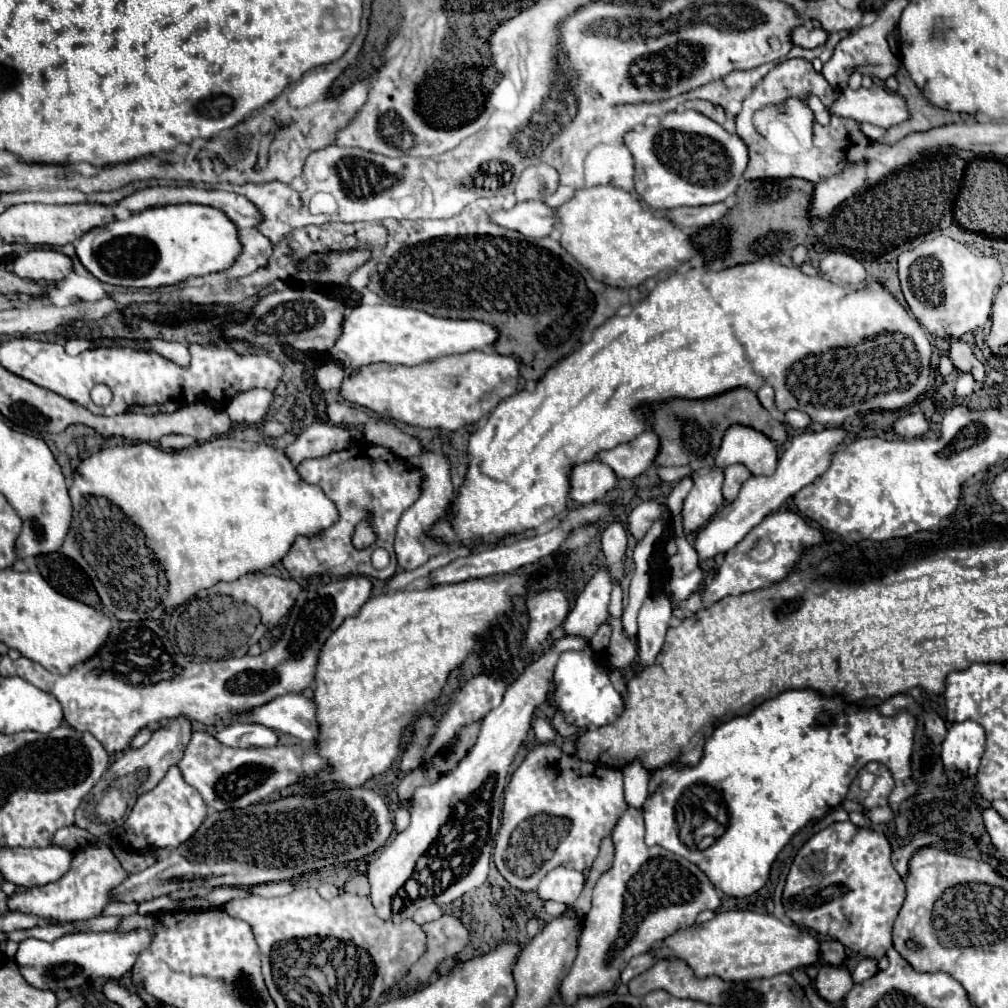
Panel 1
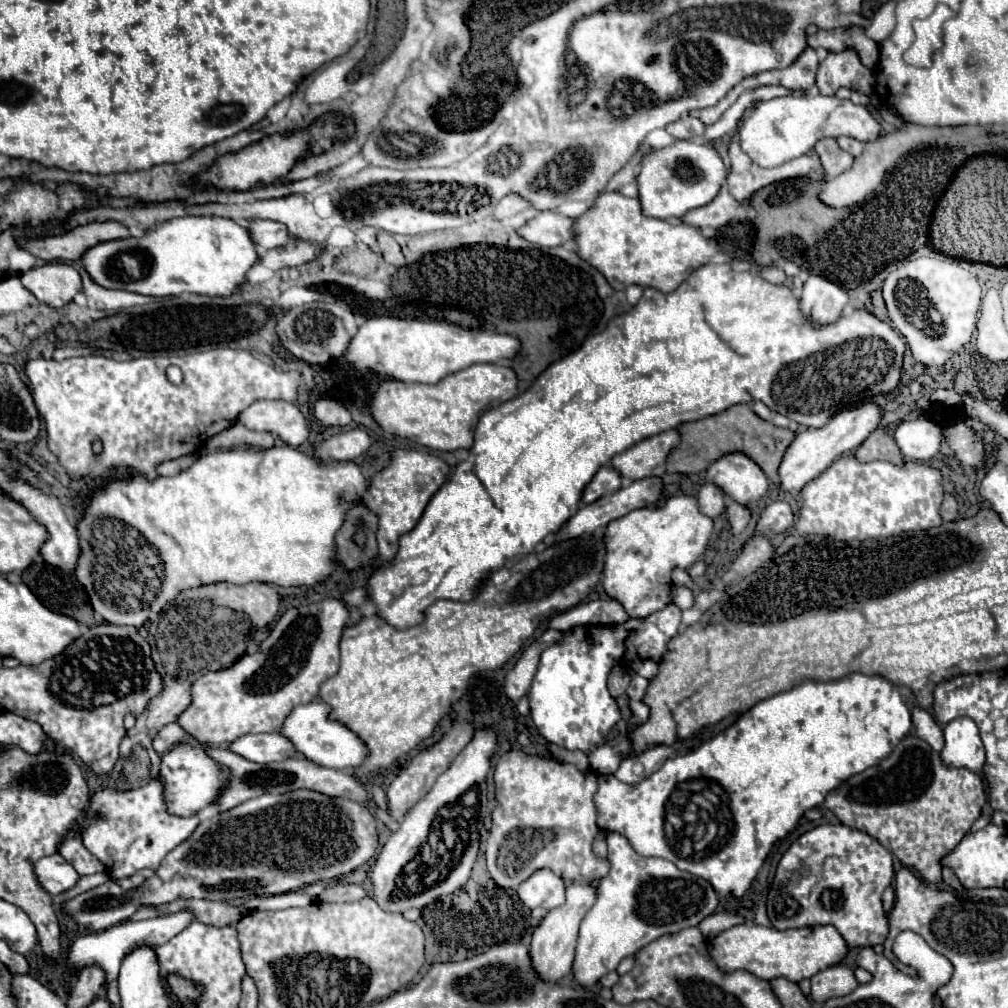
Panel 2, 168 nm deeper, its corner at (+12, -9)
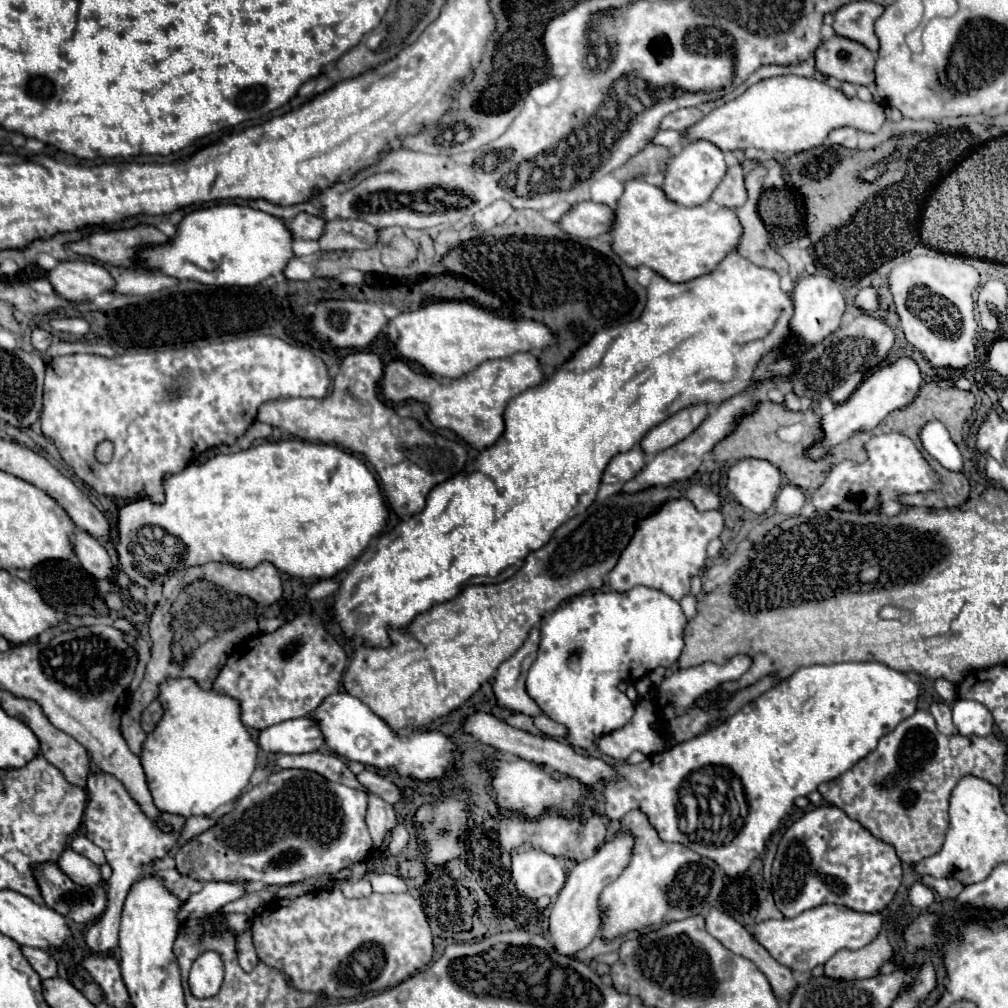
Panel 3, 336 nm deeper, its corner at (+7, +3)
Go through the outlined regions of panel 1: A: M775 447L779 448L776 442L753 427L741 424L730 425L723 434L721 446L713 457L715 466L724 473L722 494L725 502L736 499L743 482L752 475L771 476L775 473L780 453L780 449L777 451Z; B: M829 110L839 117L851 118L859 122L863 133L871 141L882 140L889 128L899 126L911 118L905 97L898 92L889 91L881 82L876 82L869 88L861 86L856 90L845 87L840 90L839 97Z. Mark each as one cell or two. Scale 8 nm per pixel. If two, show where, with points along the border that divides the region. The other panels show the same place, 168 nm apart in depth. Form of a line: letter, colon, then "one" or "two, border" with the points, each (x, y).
A: two, border (723, 470), (726, 466), (739, 462), (752, 474)
B: two, border (860, 124), (867, 121), (882, 126), (886, 130)

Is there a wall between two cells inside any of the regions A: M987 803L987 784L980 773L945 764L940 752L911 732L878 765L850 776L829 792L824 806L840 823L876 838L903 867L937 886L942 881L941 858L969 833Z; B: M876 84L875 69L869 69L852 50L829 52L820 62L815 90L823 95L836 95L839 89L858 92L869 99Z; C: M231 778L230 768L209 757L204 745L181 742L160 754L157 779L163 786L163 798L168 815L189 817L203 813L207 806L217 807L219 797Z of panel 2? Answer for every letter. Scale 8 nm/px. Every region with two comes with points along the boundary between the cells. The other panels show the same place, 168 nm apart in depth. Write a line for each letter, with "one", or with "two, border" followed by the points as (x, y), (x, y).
A: one
B: one
C: one

